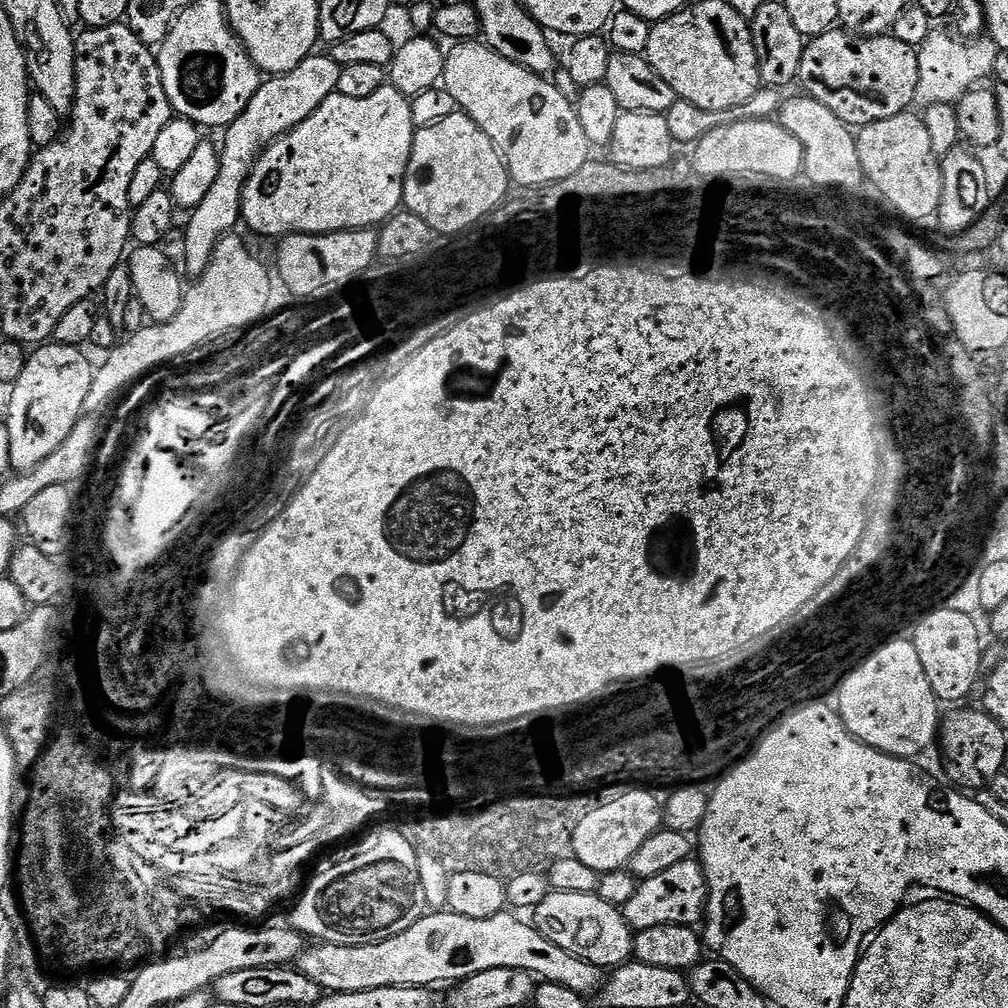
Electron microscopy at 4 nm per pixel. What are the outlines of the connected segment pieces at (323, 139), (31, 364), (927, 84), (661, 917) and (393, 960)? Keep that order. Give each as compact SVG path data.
M391 86L379 88L374 90L374 94L370 94L370 98L346 98L338 91L333 92L331 96L326 98L326 102L322 102L322 106L318 106L318 110L314 110L314 114L310 114L310 118L306 118L306 122L302 122L295 130L285 134L284 144L280 144L276 140L265 151L268 160L264 160L264 164L276 164L276 160L272 160L272 156L280 156L280 164L284 164L284 184L288 184L288 188L280 188L280 192L276 192L276 188L268 188L268 196L264 196L264 200L260 200L260 228L255 235L260 238L267 236L283 238L292 233L356 232L359 228L375 229L384 221L391 219L392 216L401 211L404 203L404 179L412 153L413 135L414 125L409 97L401 94L397 88Z
M45 343L31 353L26 362L26 370L22 370L22 378L11 385L12 397L8 400L8 437L10 438L10 465L16 472L28 472L38 462L50 458L62 442L70 438L76 429L76 423L85 415L86 394L90 394L90 386L94 375L94 364L83 356L81 349L75 344Z
M934 28L917 49L918 87L913 103L920 108L930 105L957 105L964 93L977 87L982 78L990 78L994 73L995 60L999 54L998 48L989 38L974 38L970 41L960 39Z
M689 858L677 862L670 870L655 878L646 878L637 883L630 902L622 909L624 920L633 933L650 930L650 926L670 926L686 924L696 926L703 921L708 907L708 883L704 877L704 868L699 859Z
M432 910L422 919L416 920L414 926L410 926L410 930L402 930L402 934L391 936L377 944L338 946L323 942L313 943L296 957L294 967L306 974L306 978L318 982L318 986L325 993L378 990L378 986L437 986L436 984L442 983L443 980L463 982L474 974L482 974L482 970L499 968L526 970L537 978L543 978L547 983L561 984L566 986L566 990L574 990L581 994L599 993L606 980L601 968L562 950L562 946L554 946L554 942L550 942L550 938L543 936L529 921L527 924L519 918L519 915L508 910L490 918L466 918L451 910Z

